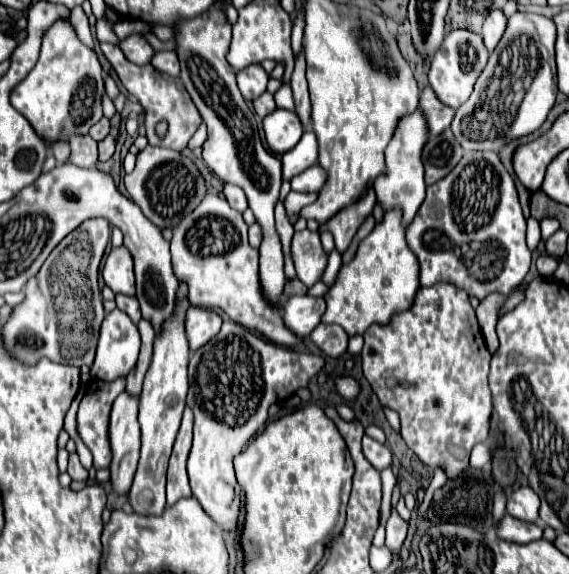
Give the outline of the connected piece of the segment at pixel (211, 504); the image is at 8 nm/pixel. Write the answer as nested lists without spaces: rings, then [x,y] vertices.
[[[233,320],[223,322],[221,332],[201,346],[189,362],[189,394],[187,404],[191,406],[195,414],[195,426],[193,426],[193,446],[187,462],[189,482],[193,496],[199,500],[201,508],[223,528],[233,530],[239,518],[241,508],[241,490],[235,478],[233,470],[233,458],[243,450],[243,446],[267,424],[267,410],[271,404],[285,400],[293,396],[299,388],[307,388],[309,380],[321,370],[323,360],[319,356],[297,352],[293,348],[275,344],[263,336],[255,336],[249,330],[241,328]]]

